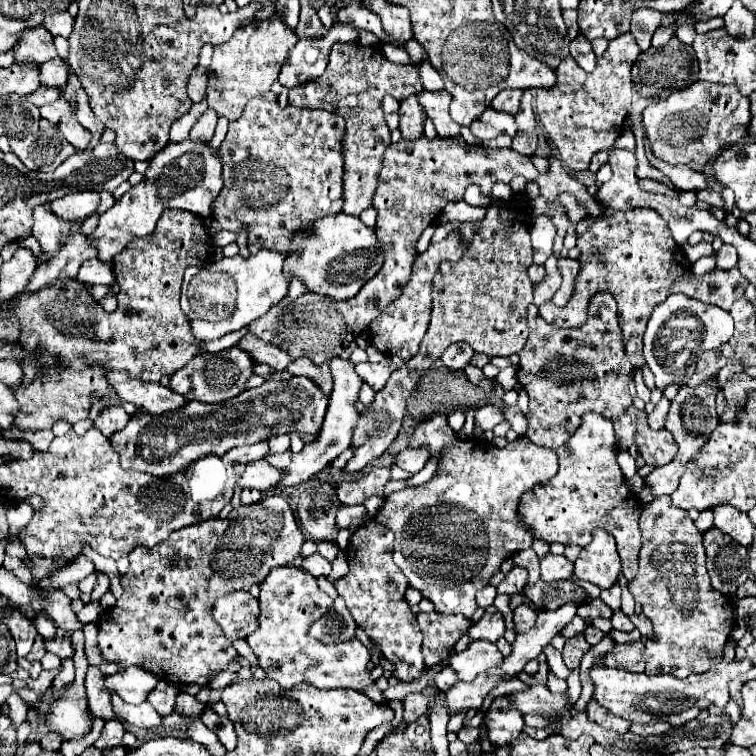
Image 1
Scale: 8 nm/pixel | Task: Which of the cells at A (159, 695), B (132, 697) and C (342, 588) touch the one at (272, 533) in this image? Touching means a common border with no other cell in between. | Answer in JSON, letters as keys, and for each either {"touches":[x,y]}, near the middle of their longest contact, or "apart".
{"A":{"touches":[169,682]},"B":{"touches":[142,668]},"C":"apart"}

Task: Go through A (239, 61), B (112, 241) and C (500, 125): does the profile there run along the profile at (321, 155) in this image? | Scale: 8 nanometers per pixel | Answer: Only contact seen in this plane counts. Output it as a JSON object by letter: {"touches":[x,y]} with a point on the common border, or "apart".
{"A":{"touches":[248,106]},"B":{"touches":[222,182]},"C":"apart"}

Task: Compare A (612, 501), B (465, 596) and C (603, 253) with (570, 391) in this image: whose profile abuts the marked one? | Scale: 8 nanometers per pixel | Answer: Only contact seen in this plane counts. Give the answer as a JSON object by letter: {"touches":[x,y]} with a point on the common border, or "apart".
{"A":{"touches":[599,415]},"B":{"touches":[539,445]},"C":{"touches":[586,321]}}

